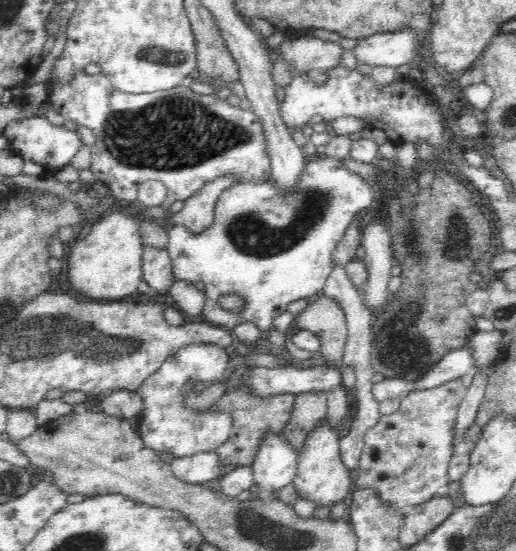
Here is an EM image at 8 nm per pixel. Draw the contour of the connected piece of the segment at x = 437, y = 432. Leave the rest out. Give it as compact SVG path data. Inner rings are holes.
M453 379L441 387L412 391L400 399L399 409L389 415L383 415L366 433L364 447L361 450L360 464L354 471L353 483L358 486L371 486L378 490L382 498L392 502L394 506L402 506L408 511L411 506L420 505L432 497L447 497L448 467L454 456L454 423L456 421L459 405L466 396L467 388L461 379Z

